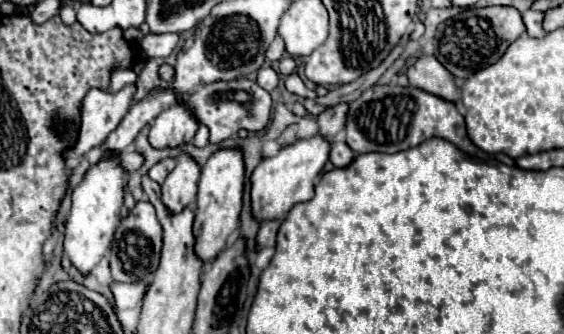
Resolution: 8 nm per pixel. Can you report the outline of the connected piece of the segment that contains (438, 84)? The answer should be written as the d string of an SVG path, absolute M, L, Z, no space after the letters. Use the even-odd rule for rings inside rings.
M422 57L408 69L408 79L412 87L418 87L426 93L434 93L444 101L458 101L458 89L450 71L442 69L436 57Z

